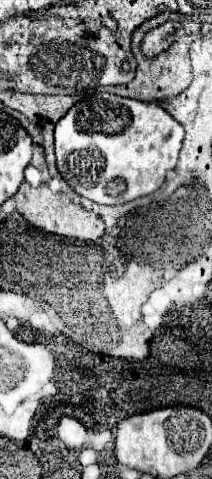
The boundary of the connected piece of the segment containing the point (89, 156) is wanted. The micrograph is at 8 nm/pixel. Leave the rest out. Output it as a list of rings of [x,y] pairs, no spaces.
[[[98,93],[74,103],[56,123],[56,167],[78,195],[102,205],[120,205],[162,187],[166,173],[178,163],[182,139],[184,127],[160,105]]]

